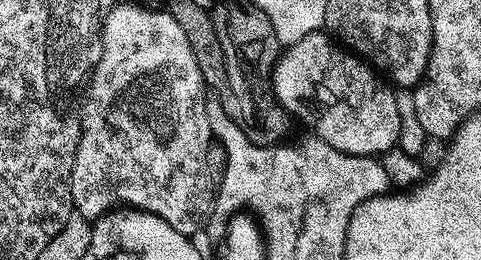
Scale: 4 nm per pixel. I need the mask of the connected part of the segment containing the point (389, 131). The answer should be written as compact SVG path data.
M327 34L307 35L302 41L291 44L276 60L276 70L272 72L270 82L276 100L293 120L301 119L315 138L334 145L334 149L342 153L380 157L383 151L395 148L400 142L397 92L359 55L345 49Z

